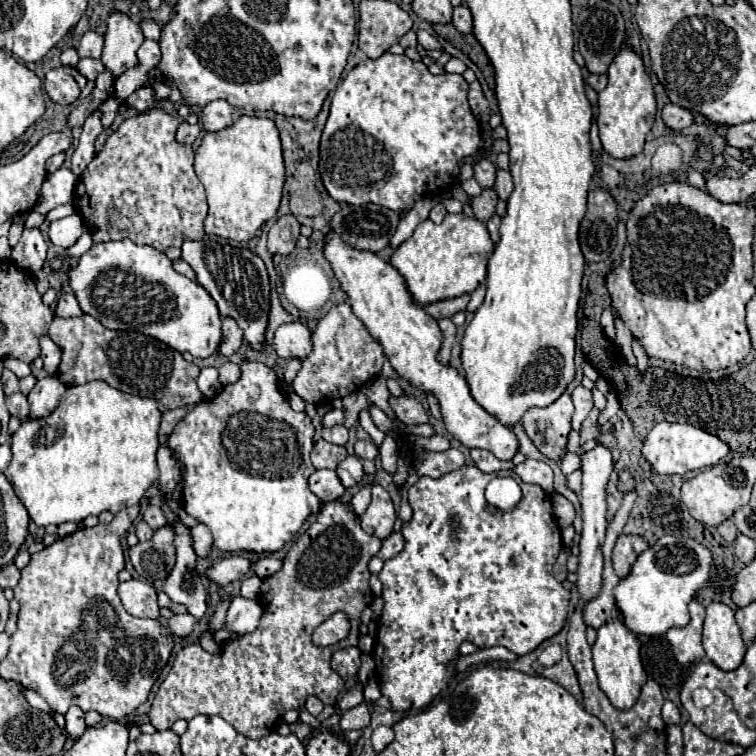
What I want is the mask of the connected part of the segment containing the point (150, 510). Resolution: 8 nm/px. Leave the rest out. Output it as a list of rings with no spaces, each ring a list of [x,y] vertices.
[[[151,504],[151,506],[147,506],[147,508],[143,510],[143,520],[145,520],[153,530],[167,526],[167,518],[165,518],[161,506],[155,506],[155,504]]]

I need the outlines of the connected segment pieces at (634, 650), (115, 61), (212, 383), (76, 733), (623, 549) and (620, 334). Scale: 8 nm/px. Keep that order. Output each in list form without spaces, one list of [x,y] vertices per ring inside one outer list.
[[[615,614],[611,622],[597,630],[597,642],[593,644],[593,662],[599,678],[599,688],[607,694],[609,702],[617,710],[633,708],[633,704],[639,700],[641,684],[645,684],[647,676],[639,656],[639,640],[633,632],[629,632],[629,628],[625,628],[623,618],[619,614]]]
[[[111,12],[105,22],[107,32],[101,62],[107,70],[113,72],[113,76],[119,76],[137,64],[135,52],[145,38],[139,24],[123,12]]]
[[[211,366],[201,370],[197,384],[199,384],[199,390],[205,396],[205,400],[211,400],[213,396],[217,396],[217,392],[221,392],[221,388],[223,388],[223,384],[217,378],[217,370]]]
[[[73,706],[73,708],[69,708],[69,712],[65,714],[65,728],[67,728],[67,732],[69,732],[69,736],[71,738],[79,738],[85,730],[87,730],[87,726],[85,726],[85,720],[83,720],[83,710],[81,708],[77,708],[77,706]]]
[[[621,534],[615,542],[611,560],[613,560],[613,568],[617,572],[619,578],[625,578],[633,566],[633,562],[637,560],[637,556],[647,550],[649,544],[643,536],[637,534]]]
[[[615,319],[614,321],[616,327],[616,339],[614,342],[617,344],[617,348],[619,348],[621,354],[625,356],[627,363],[631,366],[635,366],[636,358],[632,351],[633,336],[623,321],[620,319]]]

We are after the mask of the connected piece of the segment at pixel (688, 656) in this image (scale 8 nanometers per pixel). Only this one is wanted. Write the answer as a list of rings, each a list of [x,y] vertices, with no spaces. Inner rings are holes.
[[[693,598],[689,602],[689,612],[691,612],[691,622],[683,628],[671,628],[667,632],[667,640],[673,648],[673,654],[677,662],[687,668],[691,662],[701,660],[705,656],[703,646],[701,646],[701,630],[703,630],[703,620],[705,620],[705,606]]]

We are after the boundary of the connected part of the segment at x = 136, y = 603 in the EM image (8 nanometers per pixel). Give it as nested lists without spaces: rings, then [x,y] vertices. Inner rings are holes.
[[[129,580],[119,584],[119,598],[125,610],[137,618],[159,618],[157,592],[149,582]]]

